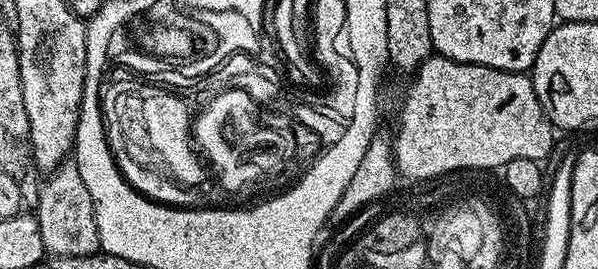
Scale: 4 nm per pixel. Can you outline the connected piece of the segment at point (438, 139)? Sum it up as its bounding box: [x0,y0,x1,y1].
[394,54,554,176]

